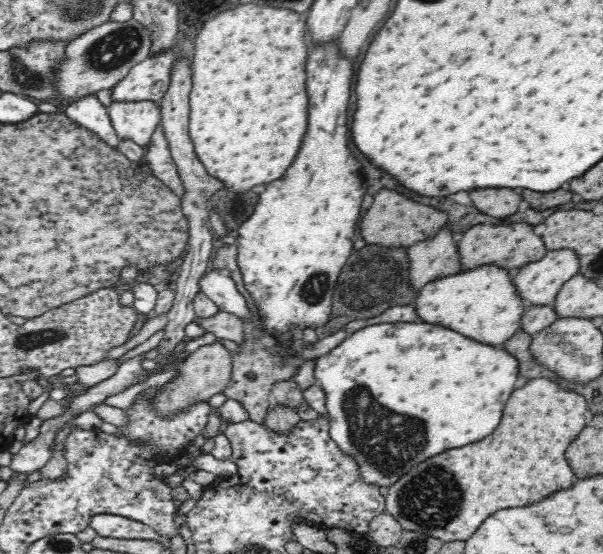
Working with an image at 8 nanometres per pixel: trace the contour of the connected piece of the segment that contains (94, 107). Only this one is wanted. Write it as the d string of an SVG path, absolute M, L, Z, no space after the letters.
M94 94L67 102L62 108L75 126L92 132L101 142L117 150L119 137L114 131L107 108L102 106Z

